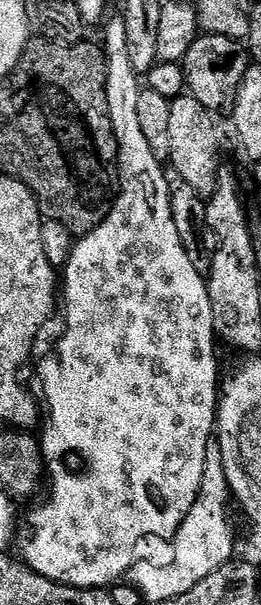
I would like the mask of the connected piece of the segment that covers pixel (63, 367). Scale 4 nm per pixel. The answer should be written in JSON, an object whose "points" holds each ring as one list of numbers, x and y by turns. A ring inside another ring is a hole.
{"points":[[123,18,110,19,107,20,109,23,104,31,102,46,104,55,108,59,106,101,112,122,112,132,116,138,118,190,115,192,112,208,106,221,102,221,98,229,83,236,71,248,68,261,62,268,64,332,61,333,56,348,40,363,40,387,44,390,45,404,43,403,43,406,46,408,46,422,43,424,44,435,39,436,39,441,40,452,44,455,48,504,45,507,36,507,29,513,28,531,32,534,32,539,22,540,21,553,19,552,24,566,42,577,62,585,93,589,108,589,117,581,123,580,133,567,134,560,137,558,136,546,143,539,148,539,153,535,156,539,175,540,182,521,188,516,190,509,197,506,204,487,206,449,209,443,213,442,216,430,216,408,222,386,220,363,216,360,218,340,214,329,214,313,210,309,208,285,202,272,194,269,190,257,186,257,186,249,182,249,182,241,178,241,178,228,174,225,168,196,168,182,164,176,165,168,161,160,154,157,138,122,138,97,142,90,142,79,134,73,130,65,129,53,126,50,126,25],[72,451,80,458,81,471,77,475,72,475]]}

